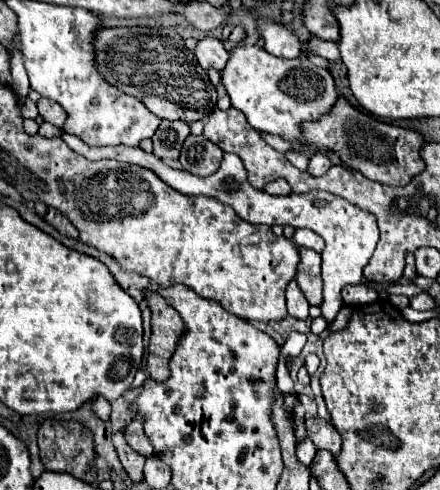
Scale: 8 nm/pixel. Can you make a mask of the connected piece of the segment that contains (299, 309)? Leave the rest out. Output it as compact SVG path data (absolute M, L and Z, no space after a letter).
M293 282L289 286L289 292L287 292L287 310L293 318L299 318L299 320L307 320L309 318L309 304L305 300L305 296L301 294L297 282Z

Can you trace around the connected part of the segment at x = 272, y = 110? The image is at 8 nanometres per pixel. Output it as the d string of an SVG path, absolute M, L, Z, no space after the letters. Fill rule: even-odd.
M239 44L233 48L229 64L223 68L221 76L223 76L223 86L231 98L231 104L241 112L245 112L249 124L255 130L271 132L285 138L287 142L297 146L297 152L301 152L307 158L321 154L327 156L333 164L341 162L337 152L329 148L315 148L303 138L303 124L319 122L337 104L339 96L337 96L335 80L329 70L315 66L305 56L293 60L281 60L267 54L259 46Z

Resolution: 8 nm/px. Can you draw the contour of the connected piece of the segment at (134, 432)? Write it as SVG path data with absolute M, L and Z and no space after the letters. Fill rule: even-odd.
M141 418L129 422L129 426L125 428L125 440L139 454L143 454L143 456L153 454L153 446L149 444L149 440L145 440L145 434L143 434L143 428L141 428Z

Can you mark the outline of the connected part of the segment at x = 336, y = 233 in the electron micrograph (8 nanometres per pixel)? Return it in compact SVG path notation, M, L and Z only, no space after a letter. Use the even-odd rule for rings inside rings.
M63 134L61 136L65 140L65 144L85 156L87 160L103 160L103 158L113 158L119 162L127 162L127 164L137 164L143 166L147 170L153 170L165 184L169 184L173 190L185 194L185 196L209 196L209 198L217 198L219 202L231 206L239 218L251 222L251 224L291 224L293 228L309 228L313 232L317 232L323 240L325 240L325 250L323 250L323 304L321 304L321 312L327 318L327 324L333 322L335 314L339 312L339 308L343 306L341 300L341 290L345 286L351 284L361 284L363 280L363 268L367 266L375 244L379 240L379 232L377 232L377 220L373 214L349 204L347 200L329 194L329 192L307 192L307 194L287 194L281 198L275 198L263 190L255 190L249 180L247 180L247 172L245 166L241 162L241 158L237 154L223 154L221 160L221 168L207 178L195 176L191 172L185 170L175 170L169 168L167 164L163 164L157 156L143 152L141 148L133 148L133 146L113 146L113 148L93 148L89 144L85 144L81 138L73 136L73 134Z

